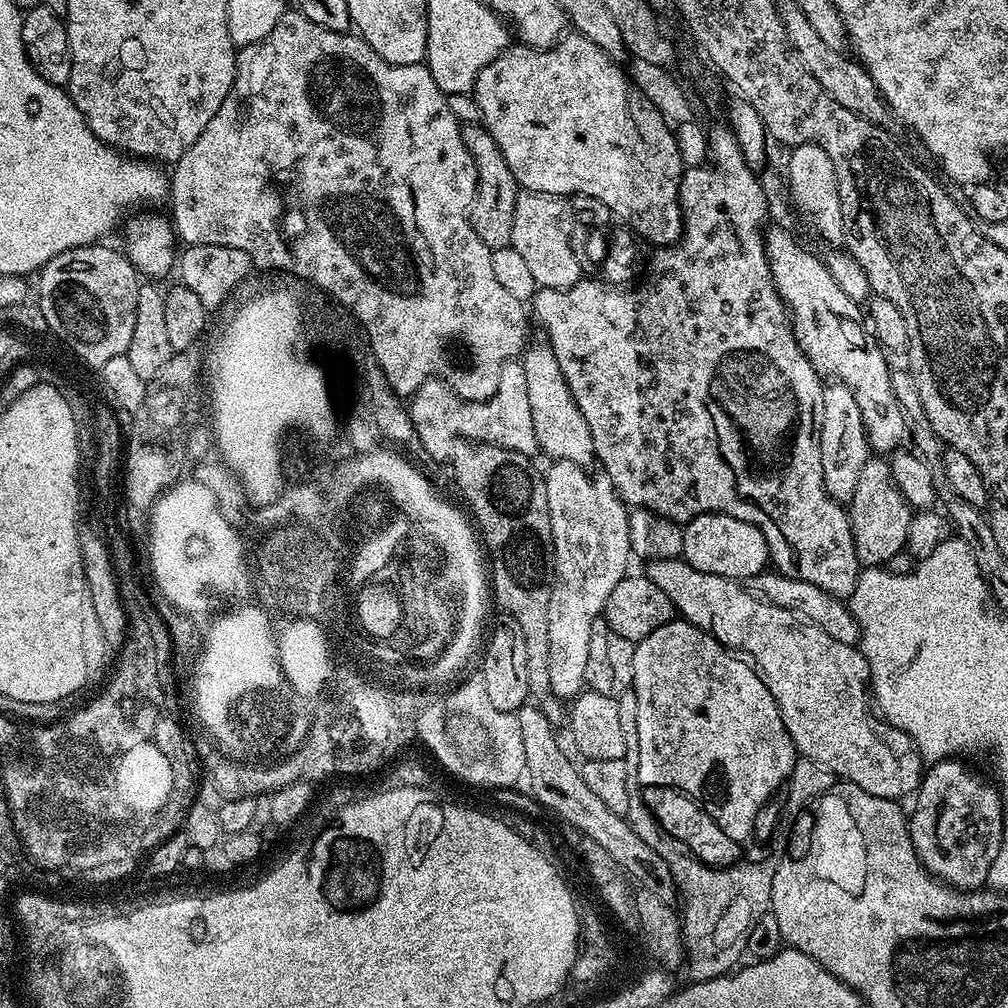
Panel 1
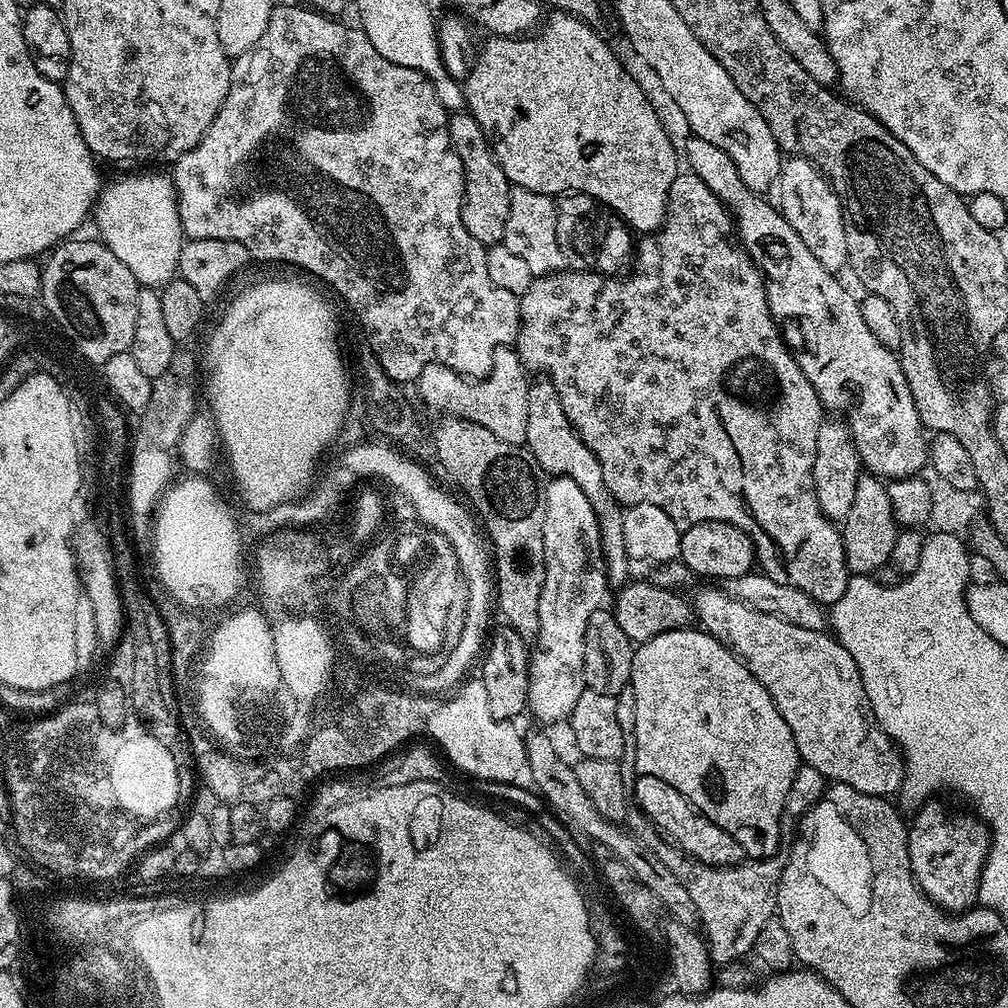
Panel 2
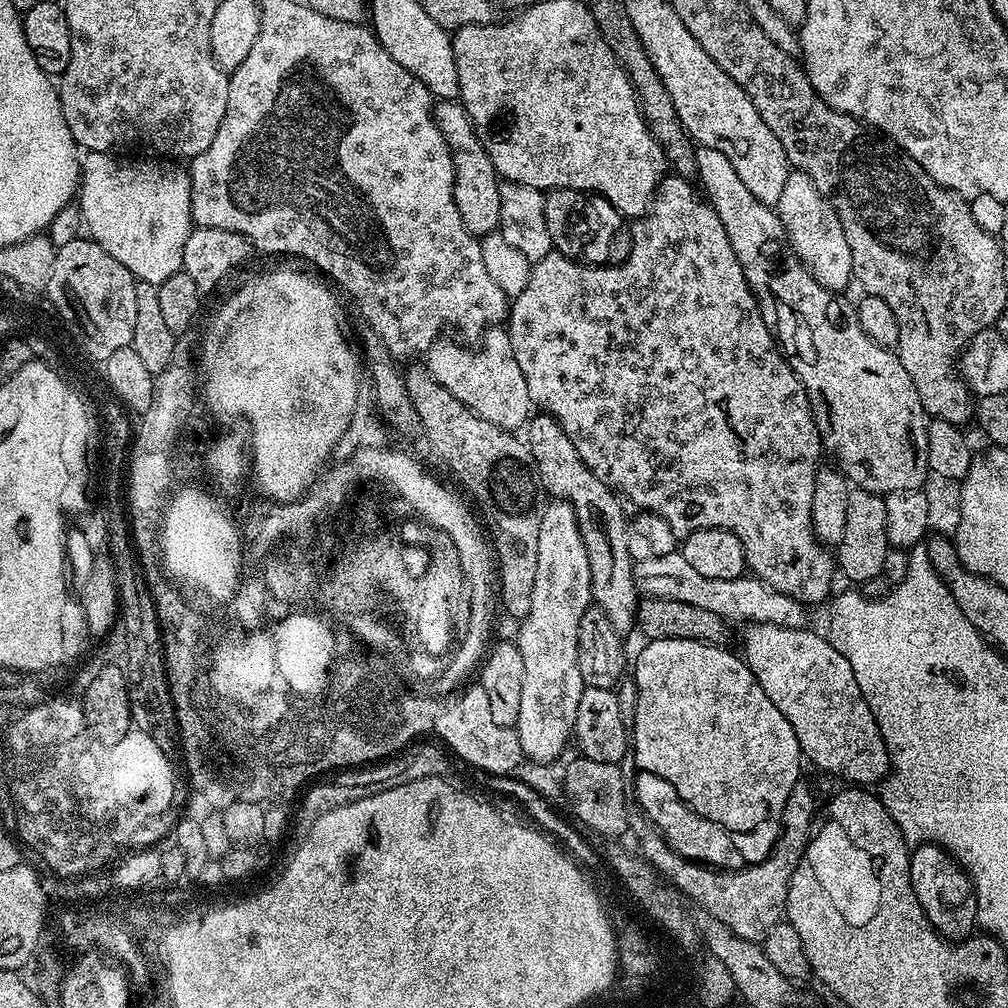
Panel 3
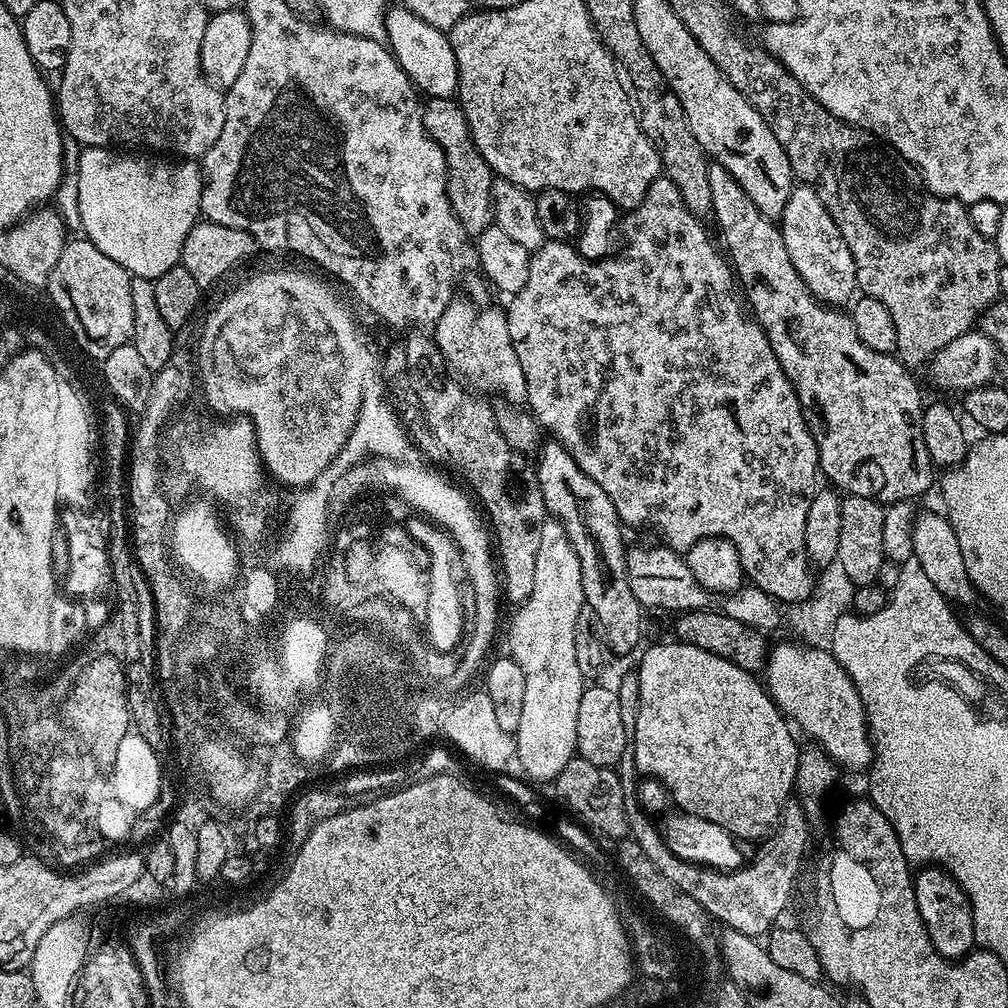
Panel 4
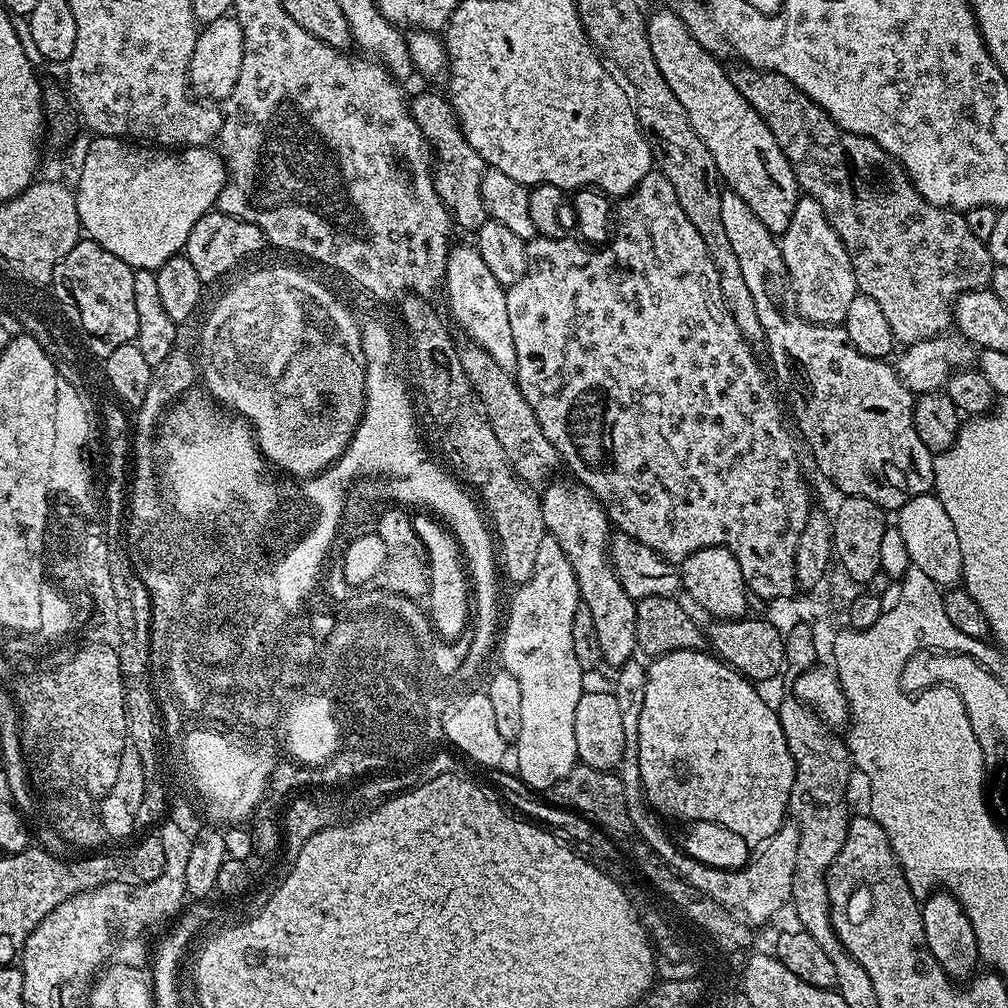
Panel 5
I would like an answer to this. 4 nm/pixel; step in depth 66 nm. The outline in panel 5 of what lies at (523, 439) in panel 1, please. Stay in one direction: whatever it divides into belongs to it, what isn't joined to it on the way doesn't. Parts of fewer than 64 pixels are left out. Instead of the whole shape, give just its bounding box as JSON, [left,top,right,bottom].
[443,243,516,370]

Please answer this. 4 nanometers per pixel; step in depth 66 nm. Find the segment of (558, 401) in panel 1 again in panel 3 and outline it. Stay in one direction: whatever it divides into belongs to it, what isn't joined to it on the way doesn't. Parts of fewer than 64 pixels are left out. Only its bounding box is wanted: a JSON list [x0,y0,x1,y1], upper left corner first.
[526,414,638,634]

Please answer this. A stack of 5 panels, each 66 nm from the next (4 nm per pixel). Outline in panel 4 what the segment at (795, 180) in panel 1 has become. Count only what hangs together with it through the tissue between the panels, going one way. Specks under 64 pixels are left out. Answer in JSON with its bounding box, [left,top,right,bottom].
[778,184,858,306]

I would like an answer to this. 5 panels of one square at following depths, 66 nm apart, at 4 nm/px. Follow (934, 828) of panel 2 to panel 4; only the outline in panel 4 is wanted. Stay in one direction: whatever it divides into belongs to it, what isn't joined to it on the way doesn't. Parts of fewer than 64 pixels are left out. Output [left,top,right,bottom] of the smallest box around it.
[915,866,974,960]

